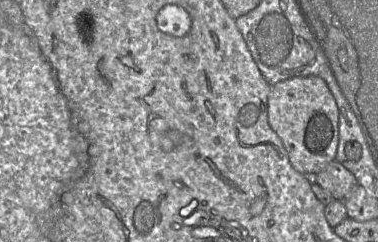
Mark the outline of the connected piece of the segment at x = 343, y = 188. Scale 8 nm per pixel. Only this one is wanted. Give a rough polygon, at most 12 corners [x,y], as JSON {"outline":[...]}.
{"outline":[[336,160],[312,181],[343,201],[358,185]]}

